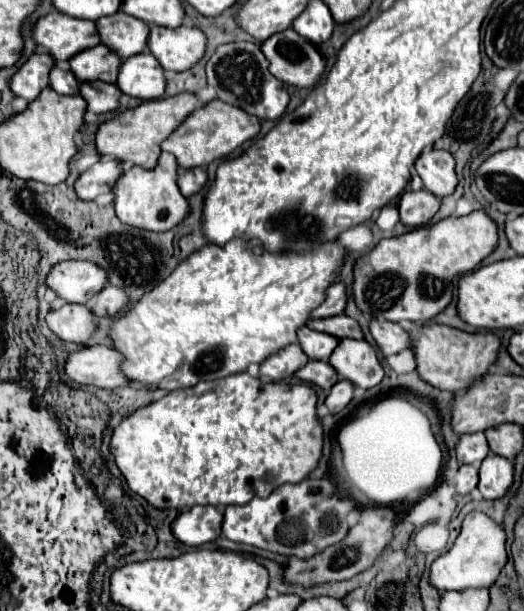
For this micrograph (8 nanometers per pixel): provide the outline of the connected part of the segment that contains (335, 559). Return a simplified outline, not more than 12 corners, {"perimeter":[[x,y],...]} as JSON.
{"perimeter":[[364,508],[348,536],[290,558],[284,578],[314,586],[368,570],[394,538],[394,510]]}

